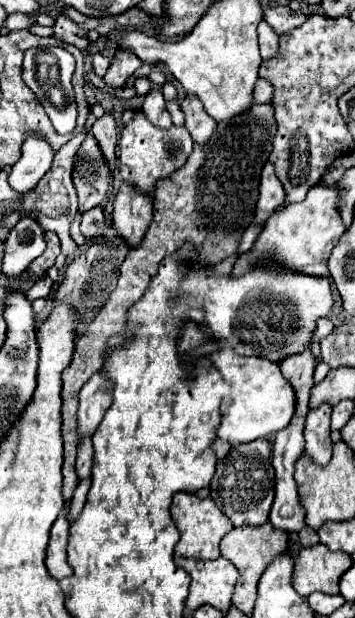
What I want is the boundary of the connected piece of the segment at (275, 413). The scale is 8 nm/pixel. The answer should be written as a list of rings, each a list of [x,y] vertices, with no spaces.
[[[230,346],[208,356],[212,368],[221,373],[224,382],[230,386],[230,394],[226,394],[220,406],[222,422],[218,428],[218,438],[230,444],[252,442],[258,438],[266,438],[288,426],[294,414],[294,390],[286,378],[282,378],[276,362],[270,362],[262,356],[240,356]]]

